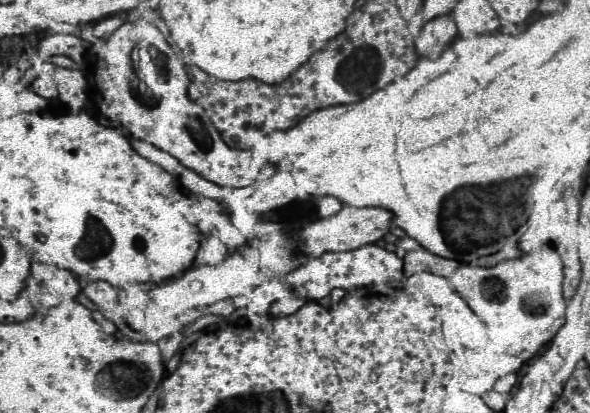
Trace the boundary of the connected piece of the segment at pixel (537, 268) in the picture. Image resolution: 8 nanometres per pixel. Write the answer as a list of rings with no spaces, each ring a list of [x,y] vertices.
[[[542,245],[494,267],[462,265],[448,277],[450,285],[488,327],[488,353],[474,355],[474,361],[464,363],[464,373],[482,391],[490,389],[496,379],[518,371],[522,363],[530,361],[544,345],[548,345],[564,325],[568,301],[562,295],[562,269],[564,265],[556,249]]]

